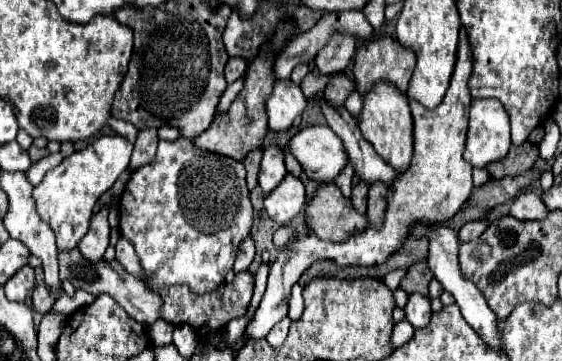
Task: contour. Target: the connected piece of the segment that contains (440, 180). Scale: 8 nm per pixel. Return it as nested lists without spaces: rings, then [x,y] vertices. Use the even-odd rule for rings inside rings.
[[[461,28],[459,34],[459,56],[457,66],[451,78],[451,86],[443,98],[443,102],[427,110],[419,102],[409,100],[411,116],[413,116],[413,158],[409,164],[409,170],[395,176],[393,186],[389,186],[387,196],[387,212],[383,218],[383,226],[375,228],[367,224],[367,228],[355,232],[351,238],[343,242],[329,242],[321,240],[315,234],[297,234],[285,248],[285,262],[281,272],[275,272],[275,264],[269,270],[269,282],[267,290],[263,294],[263,300],[255,312],[255,318],[251,326],[247,328],[247,340],[259,340],[269,334],[269,330],[281,322],[287,316],[289,310],[289,290],[305,270],[309,270],[315,262],[321,260],[333,260],[337,266],[379,266],[385,262],[393,252],[397,252],[405,240],[409,238],[409,232],[417,224],[441,224],[451,220],[461,206],[467,202],[473,180],[471,180],[471,166],[463,160],[465,150],[465,136],[467,136],[467,118],[469,118],[469,104],[471,94],[467,88],[467,80],[473,70],[471,60],[471,48],[467,42],[467,34]]]

